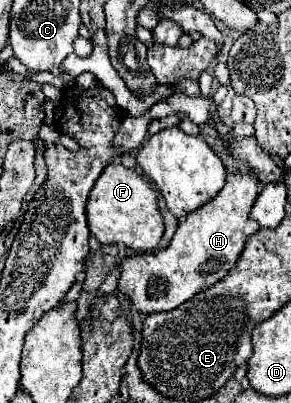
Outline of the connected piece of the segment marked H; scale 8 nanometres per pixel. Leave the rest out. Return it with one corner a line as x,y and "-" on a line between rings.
236,171
234,175
228,175
226,185
208,205
196,209
178,223
168,247
122,259
116,293
126,295
138,313
152,315
172,311
202,289
218,283
234,267
246,239
260,229
260,225
248,217
258,193
260,185
250,171

